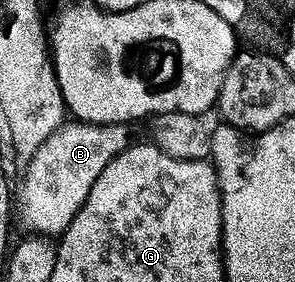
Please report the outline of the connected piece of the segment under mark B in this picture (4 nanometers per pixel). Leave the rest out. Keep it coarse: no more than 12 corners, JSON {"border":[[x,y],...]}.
{"border":[[66,121],[23,168],[18,219],[59,237],[98,173],[122,123]]}

